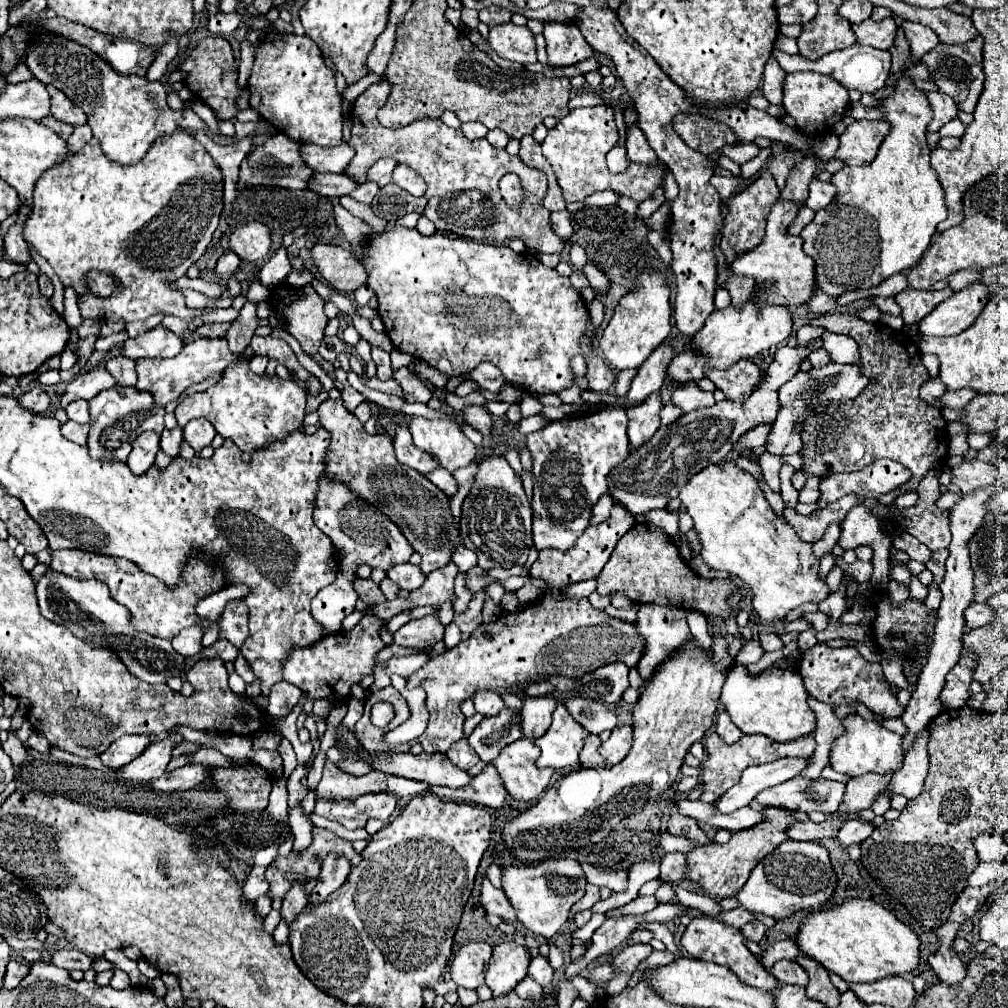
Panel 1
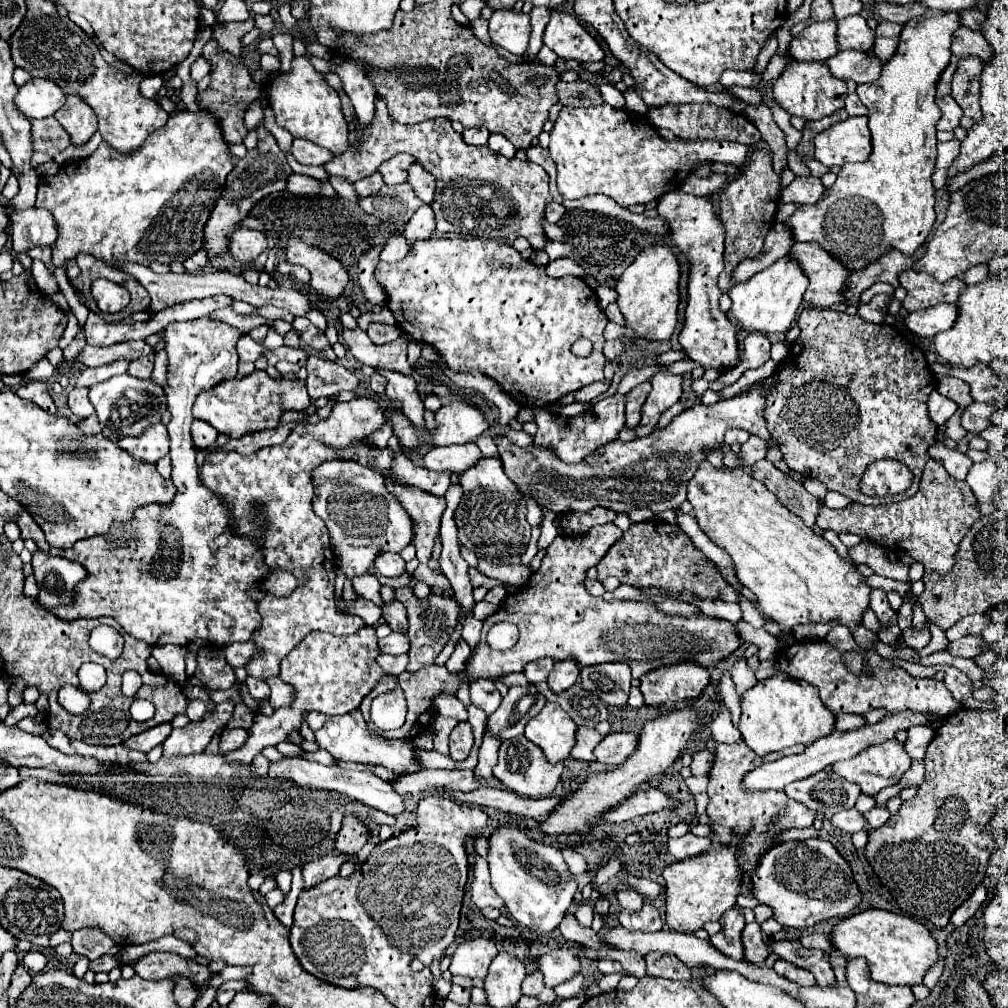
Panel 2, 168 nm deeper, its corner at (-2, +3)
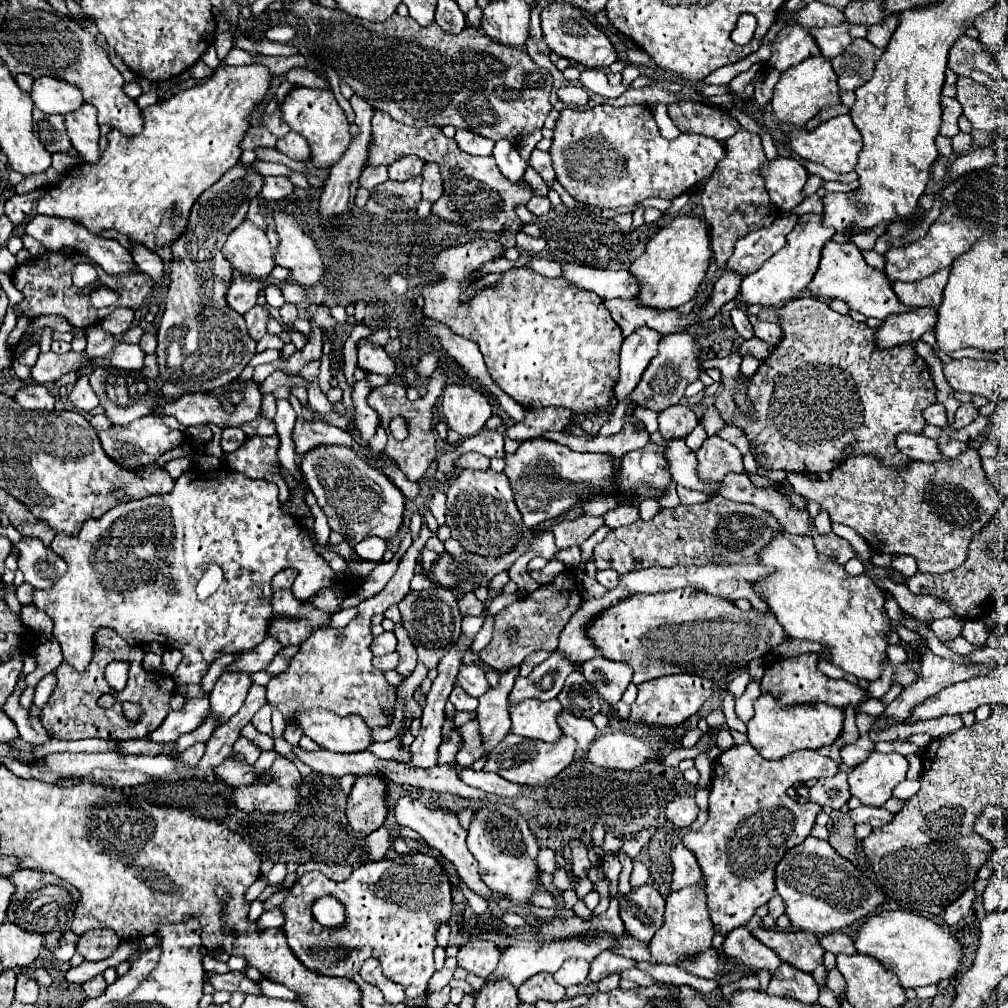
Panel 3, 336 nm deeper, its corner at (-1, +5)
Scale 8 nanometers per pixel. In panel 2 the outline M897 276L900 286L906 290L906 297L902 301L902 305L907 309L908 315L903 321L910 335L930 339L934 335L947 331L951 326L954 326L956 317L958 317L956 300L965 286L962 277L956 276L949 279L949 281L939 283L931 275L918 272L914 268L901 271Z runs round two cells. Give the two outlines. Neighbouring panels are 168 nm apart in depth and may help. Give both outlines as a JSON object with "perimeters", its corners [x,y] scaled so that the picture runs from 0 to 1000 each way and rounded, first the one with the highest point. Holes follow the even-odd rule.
{"perimeters":[[[[907,266],[894,269],[890,274],[893,284],[899,288],[895,303],[901,311],[937,301],[948,302],[957,284],[954,275],[948,274],[941,279],[932,281],[924,273],[911,270]]],[[[937,301],[901,311],[896,317],[903,332],[923,336],[946,323],[950,314],[949,303]]]]}

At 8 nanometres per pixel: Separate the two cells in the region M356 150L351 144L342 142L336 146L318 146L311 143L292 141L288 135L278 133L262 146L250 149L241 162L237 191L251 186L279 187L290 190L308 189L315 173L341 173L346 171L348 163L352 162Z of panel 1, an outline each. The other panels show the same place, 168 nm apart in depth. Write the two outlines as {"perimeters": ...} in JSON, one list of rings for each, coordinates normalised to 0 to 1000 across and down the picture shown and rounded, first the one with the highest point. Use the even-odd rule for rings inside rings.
{"perimeters":[[[[276,132],[260,145],[249,147],[238,164],[235,189],[253,184],[288,188],[306,188],[306,180],[309,180],[313,170],[310,170],[310,167],[302,161],[298,145],[299,142],[290,140],[286,134]]],[[[343,141],[325,146],[299,142],[298,150],[304,164],[313,172],[341,171],[353,153],[349,144]]]]}

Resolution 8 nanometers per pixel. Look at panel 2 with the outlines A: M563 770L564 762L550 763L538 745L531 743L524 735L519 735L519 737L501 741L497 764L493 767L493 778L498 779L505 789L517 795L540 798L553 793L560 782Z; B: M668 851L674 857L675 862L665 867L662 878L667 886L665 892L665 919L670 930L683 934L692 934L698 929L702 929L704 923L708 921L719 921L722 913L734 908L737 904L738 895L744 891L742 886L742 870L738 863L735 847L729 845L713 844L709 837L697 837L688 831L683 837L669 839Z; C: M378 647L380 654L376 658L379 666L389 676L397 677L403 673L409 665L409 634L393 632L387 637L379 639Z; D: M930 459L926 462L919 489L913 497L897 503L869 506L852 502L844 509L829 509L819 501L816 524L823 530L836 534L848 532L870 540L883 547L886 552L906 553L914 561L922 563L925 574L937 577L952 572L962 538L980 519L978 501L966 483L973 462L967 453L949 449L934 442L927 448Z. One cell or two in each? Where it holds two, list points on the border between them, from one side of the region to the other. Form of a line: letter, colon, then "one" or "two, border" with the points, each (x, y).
A: one
B: two, border (713, 845), (696, 857), (675, 862)
C: two, border (380, 652), (394, 654), (407, 654)
D: two, border (930, 459), (933, 458), (938, 462), (953, 478), (964, 481)

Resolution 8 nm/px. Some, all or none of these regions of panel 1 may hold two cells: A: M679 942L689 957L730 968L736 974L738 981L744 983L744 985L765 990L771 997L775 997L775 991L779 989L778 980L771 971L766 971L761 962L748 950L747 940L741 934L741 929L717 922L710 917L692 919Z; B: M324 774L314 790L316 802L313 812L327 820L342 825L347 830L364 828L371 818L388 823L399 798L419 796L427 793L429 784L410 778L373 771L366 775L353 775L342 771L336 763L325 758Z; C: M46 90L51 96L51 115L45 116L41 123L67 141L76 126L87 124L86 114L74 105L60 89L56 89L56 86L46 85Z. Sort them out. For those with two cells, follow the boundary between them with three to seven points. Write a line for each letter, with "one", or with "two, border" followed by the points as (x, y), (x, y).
A: one
B: two, border (399, 797), (390, 791), (371, 791), (352, 798), (321, 797), (319, 799)
C: two, border (51, 114), (53, 117), (75, 126)

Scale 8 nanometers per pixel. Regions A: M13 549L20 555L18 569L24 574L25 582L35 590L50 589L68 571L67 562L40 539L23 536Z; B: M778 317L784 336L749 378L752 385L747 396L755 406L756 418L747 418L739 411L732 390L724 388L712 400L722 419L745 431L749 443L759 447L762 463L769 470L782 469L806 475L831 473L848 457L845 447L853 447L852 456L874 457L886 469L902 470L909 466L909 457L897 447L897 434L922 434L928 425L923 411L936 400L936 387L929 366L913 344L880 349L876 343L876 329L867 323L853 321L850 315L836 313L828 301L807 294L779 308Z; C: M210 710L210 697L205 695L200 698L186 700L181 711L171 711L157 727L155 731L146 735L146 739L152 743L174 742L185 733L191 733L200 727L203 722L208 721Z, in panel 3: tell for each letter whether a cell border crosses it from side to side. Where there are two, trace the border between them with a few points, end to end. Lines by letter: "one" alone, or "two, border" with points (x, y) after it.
A: one
B: one
C: one

